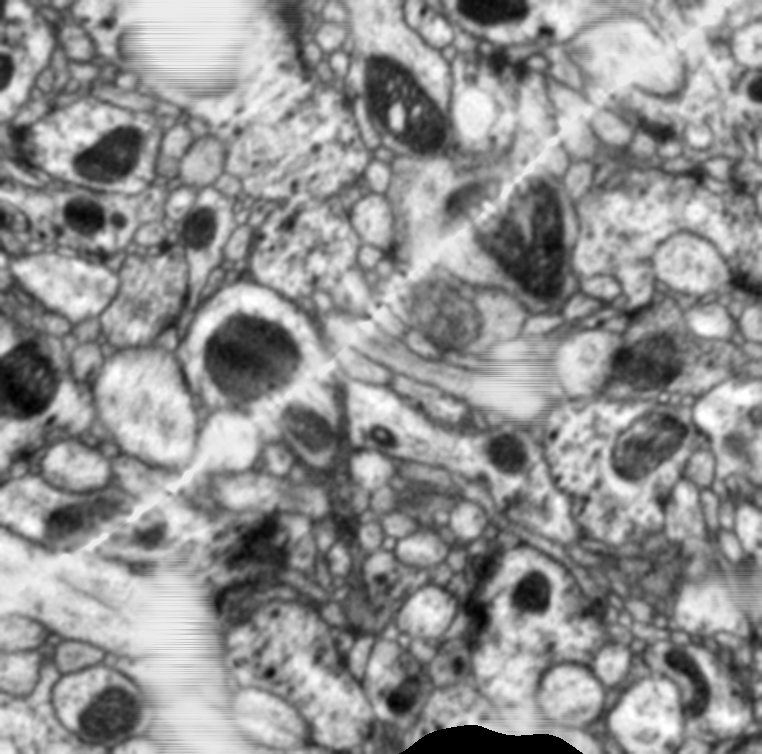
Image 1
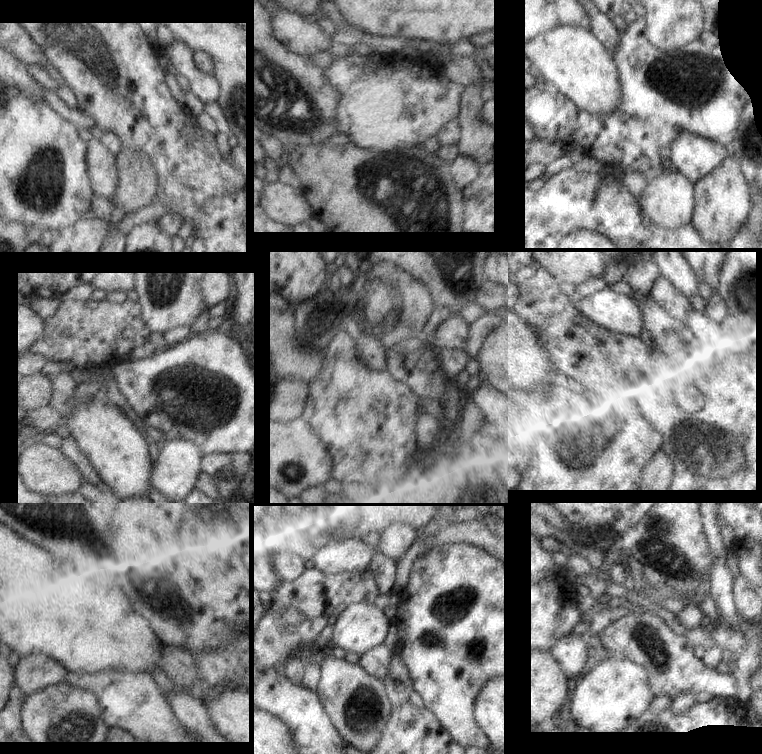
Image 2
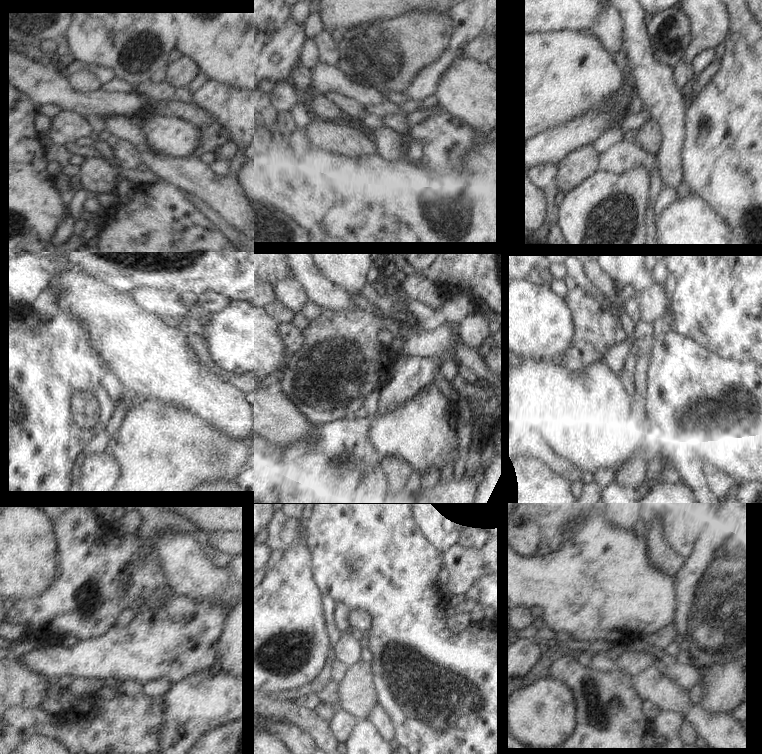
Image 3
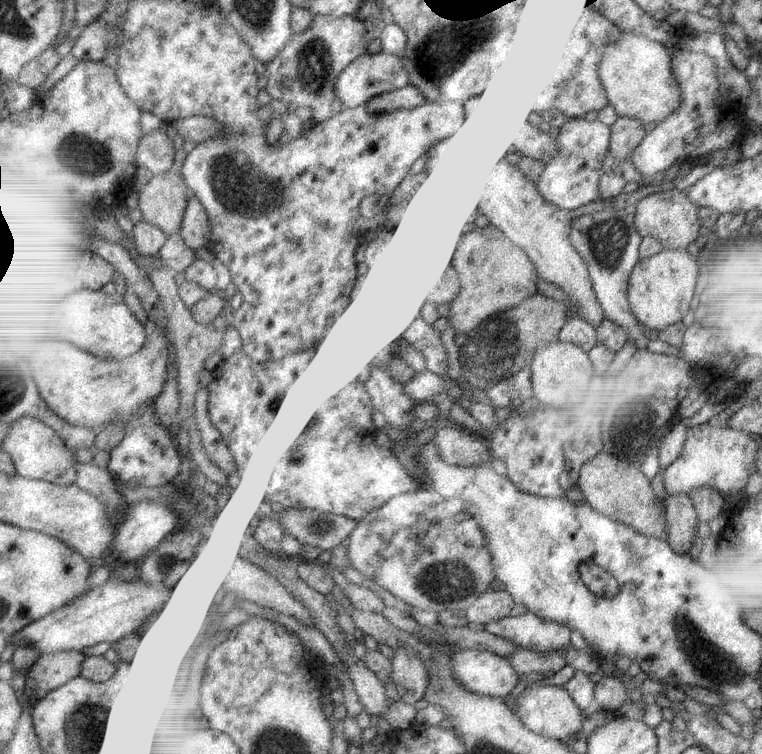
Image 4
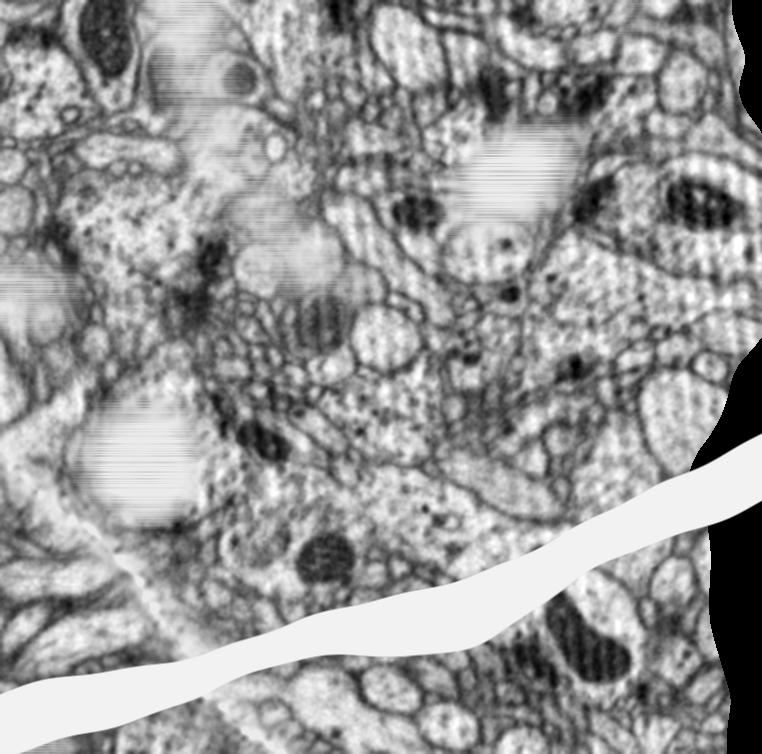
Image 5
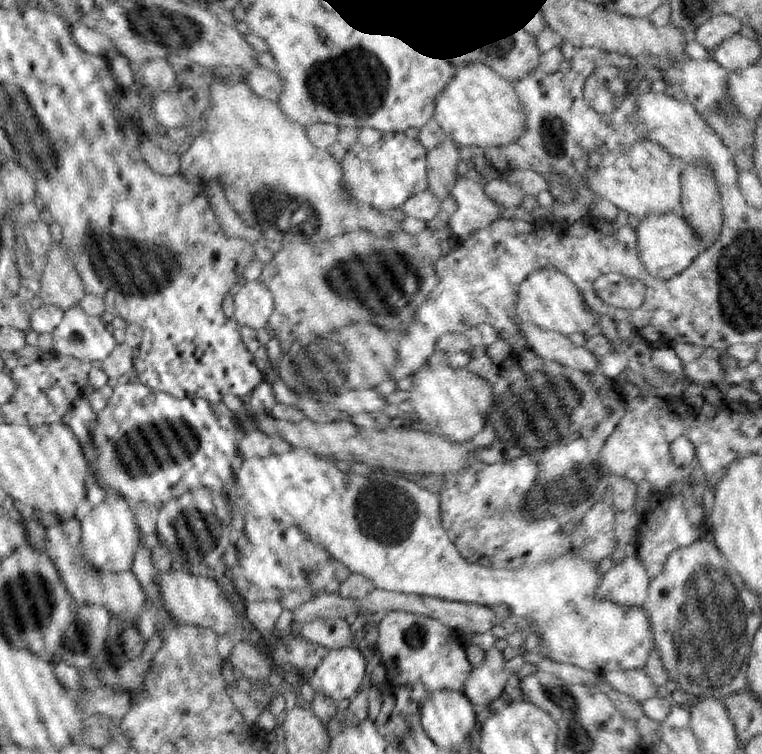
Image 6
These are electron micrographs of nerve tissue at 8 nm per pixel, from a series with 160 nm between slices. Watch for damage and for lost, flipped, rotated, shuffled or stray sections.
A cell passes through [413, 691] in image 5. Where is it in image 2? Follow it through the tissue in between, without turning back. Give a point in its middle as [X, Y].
[361, 627]

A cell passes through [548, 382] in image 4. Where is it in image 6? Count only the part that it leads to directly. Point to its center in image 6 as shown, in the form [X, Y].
[453, 401]

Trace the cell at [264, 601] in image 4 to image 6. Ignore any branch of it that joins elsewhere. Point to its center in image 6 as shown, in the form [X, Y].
[64, 541]

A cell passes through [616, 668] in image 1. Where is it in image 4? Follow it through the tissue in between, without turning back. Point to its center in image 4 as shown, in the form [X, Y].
[609, 694]

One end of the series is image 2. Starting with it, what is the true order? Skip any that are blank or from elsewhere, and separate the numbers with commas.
2, 1, 6, 3, 4, 5

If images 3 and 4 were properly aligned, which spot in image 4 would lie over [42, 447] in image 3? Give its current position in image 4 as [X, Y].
[330, 229]

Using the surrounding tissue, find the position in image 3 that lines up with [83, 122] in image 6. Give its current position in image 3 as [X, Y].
[413, 582]

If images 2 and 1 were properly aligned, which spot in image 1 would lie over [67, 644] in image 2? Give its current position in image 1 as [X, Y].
[110, 639]

